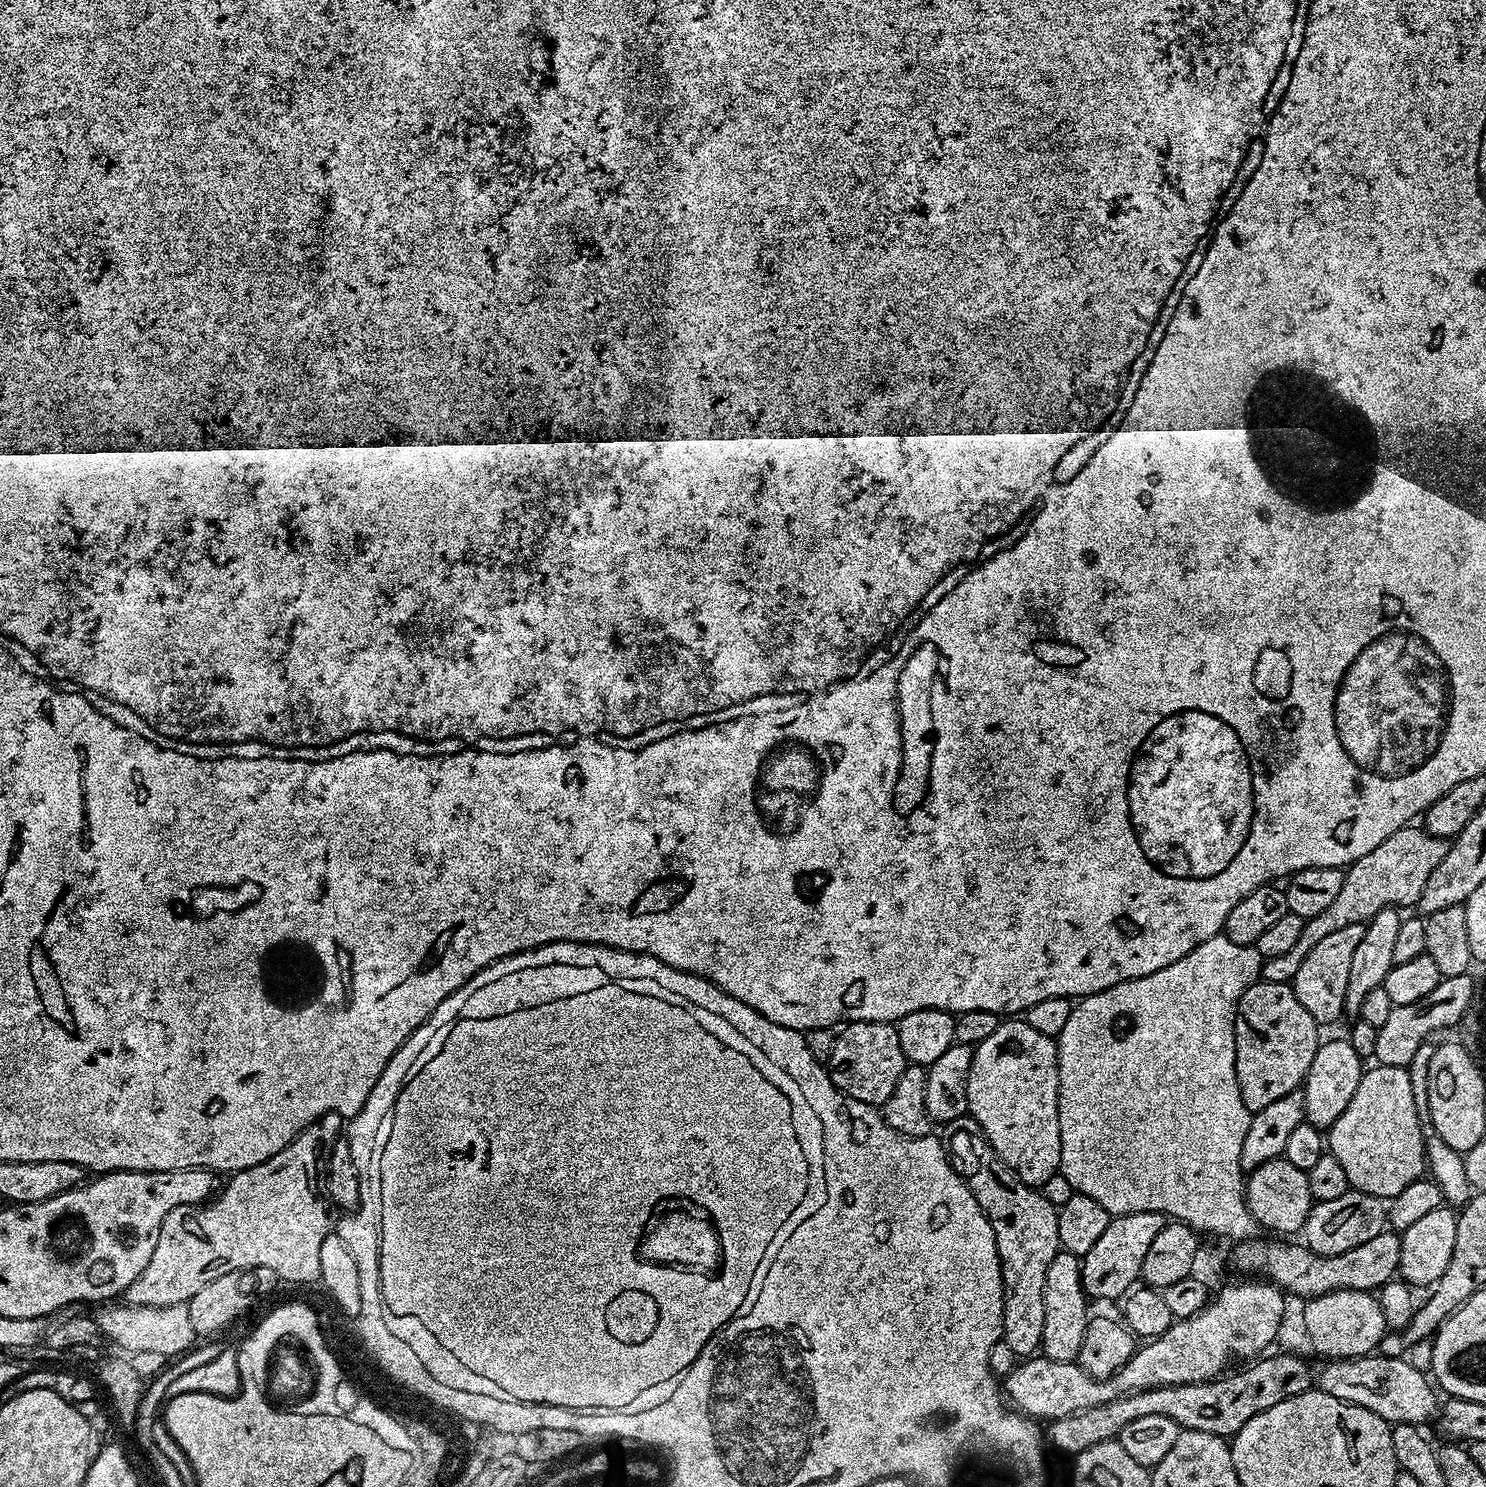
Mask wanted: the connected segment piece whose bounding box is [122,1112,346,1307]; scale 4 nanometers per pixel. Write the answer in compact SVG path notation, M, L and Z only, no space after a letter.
M328 1112L309 1128L303 1128L286 1147L274 1154L274 1158L266 1158L266 1162L258 1166L235 1173L229 1179L232 1181L223 1185L219 1195L207 1203L183 1204L170 1210L162 1222L162 1230L158 1230L158 1246L154 1246L154 1254L150 1254L146 1270L142 1270L140 1277L122 1293L123 1303L134 1307L187 1305L188 1300L194 1298L202 1286L206 1286L206 1282L214 1282L214 1278L222 1278L222 1274L258 1266L274 1270L277 1281L315 1285L322 1270L322 1242L326 1242L334 1228L334 1216L332 1220L328 1213L330 1204L322 1183L326 1176L322 1165L331 1154L336 1140L341 1139L345 1128L345 1117Z

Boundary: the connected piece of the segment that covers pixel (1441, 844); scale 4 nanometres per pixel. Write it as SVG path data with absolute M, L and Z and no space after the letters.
M1405 826L1398 829L1386 842L1374 846L1370 854L1362 854L1353 864L1347 865L1346 875L1342 891L1338 898L1322 910L1314 918L1305 920L1302 938L1298 938L1298 943L1291 950L1286 950L1284 956L1265 960L1262 969L1263 979L1279 984L1287 984L1298 974L1298 966L1322 942L1322 938L1327 938L1330 934L1342 930L1345 926L1364 924L1371 920L1374 914L1378 914L1387 908L1405 910L1411 906L1419 905L1422 890L1426 890L1426 878L1434 874L1434 866L1442 862L1448 853L1449 841L1439 840L1437 836L1431 836L1420 826Z

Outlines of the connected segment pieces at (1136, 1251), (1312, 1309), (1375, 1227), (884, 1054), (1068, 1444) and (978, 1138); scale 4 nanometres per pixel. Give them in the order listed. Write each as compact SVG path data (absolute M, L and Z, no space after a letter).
M1135 1212L1111 1217L1106 1231L1081 1259L1080 1281L1084 1287L1084 1295L1093 1301L1119 1301L1127 1296L1133 1285L1141 1279L1142 1262L1146 1262L1146 1253L1150 1251L1154 1238L1158 1238L1165 1223L1166 1218L1160 1212Z
M1344 1287L1337 1292L1317 1295L1304 1308L1304 1328L1312 1344L1324 1358L1350 1360L1375 1353L1380 1339L1386 1334L1382 1310L1375 1295L1368 1290L1350 1290Z
M1349 1190L1342 1194L1342 1198L1321 1204L1313 1203L1302 1229L1302 1240L1315 1256L1331 1258L1354 1252L1363 1244L1370 1244L1374 1238L1378 1238L1380 1232L1385 1231L1387 1224L1388 1209L1381 1197Z
M853 1020L845 1023L836 1034L831 1041L832 1053L826 1063L828 1076L834 1086L850 1098L883 1106L894 1093L906 1065L896 1024L882 1020Z
M1265 1355L1241 1367L1244 1369L1233 1376L1224 1374L1217 1379L1207 1380L1205 1384L1179 1384L1129 1392L1105 1404L1078 1410L1047 1425L1047 1443L1065 1452L1068 1458L1074 1458L1082 1450L1098 1446L1098 1442L1117 1439L1127 1424L1150 1414L1174 1418L1174 1422L1178 1422L1184 1430L1198 1430L1231 1438L1238 1430L1242 1430L1242 1426L1246 1426L1246 1422L1250 1422L1250 1418L1262 1414L1262 1410L1270 1410L1270 1406L1278 1406L1278 1402L1286 1402L1286 1398L1294 1398L1313 1387L1314 1368L1312 1372L1311 1366L1302 1357L1272 1355Z
M970 1115L954 1118L943 1125L938 1139L948 1156L950 1166L963 1180L968 1183L970 1194L982 1206L982 1214L990 1222L990 1230L994 1230L994 1242L1000 1259L1002 1282L1004 1283L1004 1334L1002 1339L1014 1350L1017 1358L1028 1358L1039 1349L1042 1342L1042 1321L1046 1318L1046 1305L1042 1303L1042 1290L1046 1286L1046 1270L1050 1262L1054 1262L1056 1253L1061 1251L1058 1238L1057 1208L1044 1196L1043 1191L1037 1190L1031 1184L1024 1184L1010 1169L996 1156L988 1139L981 1132L978 1122Z

